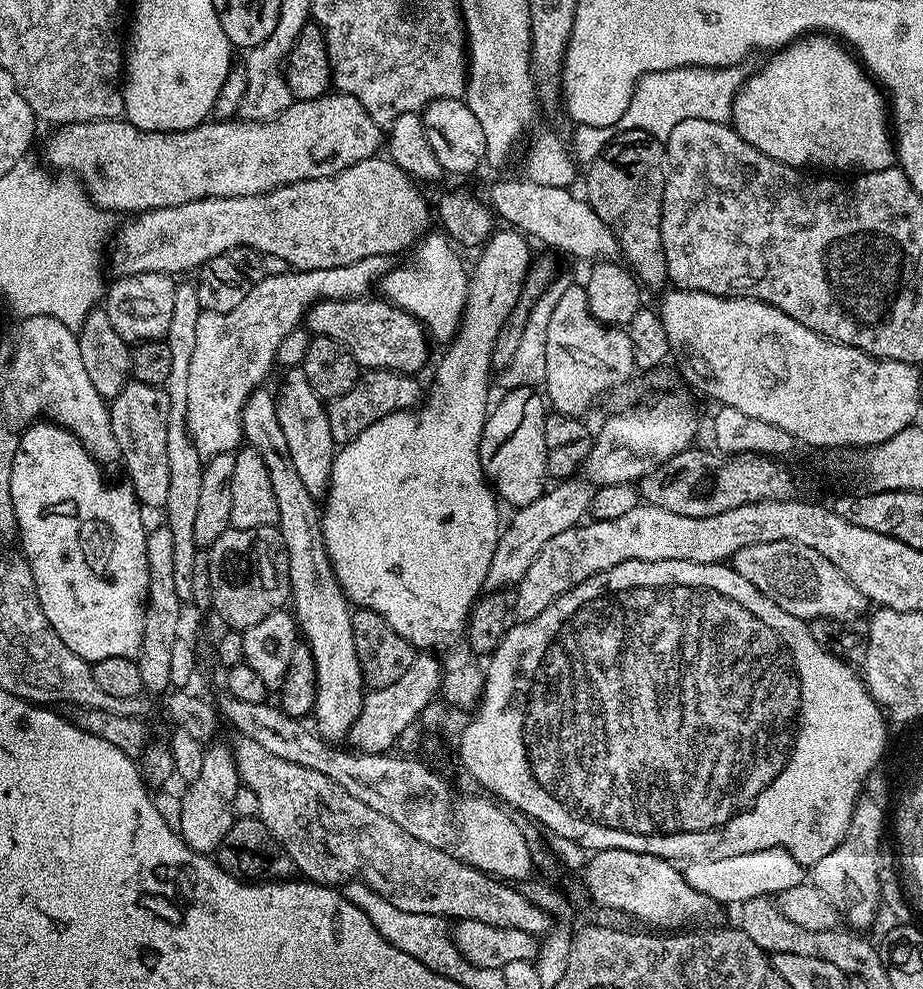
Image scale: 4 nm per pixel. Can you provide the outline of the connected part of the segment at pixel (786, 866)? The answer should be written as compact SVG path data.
M767 848L766 850L754 850L750 854L734 854L734 858L714 858L713 860L693 860L683 869L686 882L694 886L702 894L706 894L717 905L733 904L739 906L750 902L750 898L767 896L769 898L779 897L780 893L790 890L790 886L798 886L805 883L806 868L805 865L794 858L785 848Z

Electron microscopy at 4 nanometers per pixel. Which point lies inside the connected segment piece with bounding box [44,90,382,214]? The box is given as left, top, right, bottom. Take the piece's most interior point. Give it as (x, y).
(123, 169)

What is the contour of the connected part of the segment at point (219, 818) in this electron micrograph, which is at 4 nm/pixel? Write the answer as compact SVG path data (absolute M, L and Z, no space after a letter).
M215 744L205 747L202 774L198 774L198 778L185 787L188 789L180 800L180 825L178 824L180 837L193 850L205 854L215 853L220 847L222 838L226 838L234 819L232 811L234 794L238 794L238 790L242 787L231 747L223 748L222 745Z

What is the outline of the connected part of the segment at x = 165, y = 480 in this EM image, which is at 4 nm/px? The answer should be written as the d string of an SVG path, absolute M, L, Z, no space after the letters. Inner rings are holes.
M132 380L110 401L108 413L110 414L110 426L114 430L114 439L118 441L118 450L120 451L119 463L121 465L124 464L125 470L128 471L126 480L131 487L132 493L136 495L136 499L140 501L145 509L164 509L166 506L166 493L170 490L170 462L166 462L166 422L170 422L170 398L168 397L167 392L164 391L163 387L155 388L149 384L143 384L137 380Z

